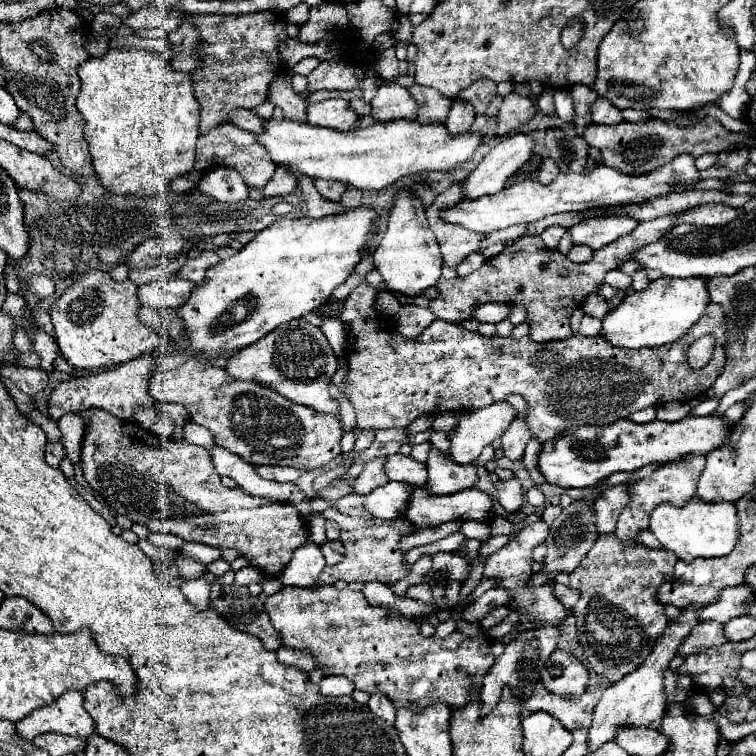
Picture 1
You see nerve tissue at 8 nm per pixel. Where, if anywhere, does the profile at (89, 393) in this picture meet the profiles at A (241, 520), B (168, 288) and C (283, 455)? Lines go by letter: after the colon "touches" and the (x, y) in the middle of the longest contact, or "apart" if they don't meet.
A: touches (108, 413)
B: apart
C: touches (149, 391)

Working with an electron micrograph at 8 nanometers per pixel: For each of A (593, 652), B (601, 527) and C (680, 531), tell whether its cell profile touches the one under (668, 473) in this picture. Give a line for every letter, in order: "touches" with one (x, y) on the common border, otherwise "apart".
A: touches (623, 543)
B: touches (622, 508)
C: touches (668, 503)

